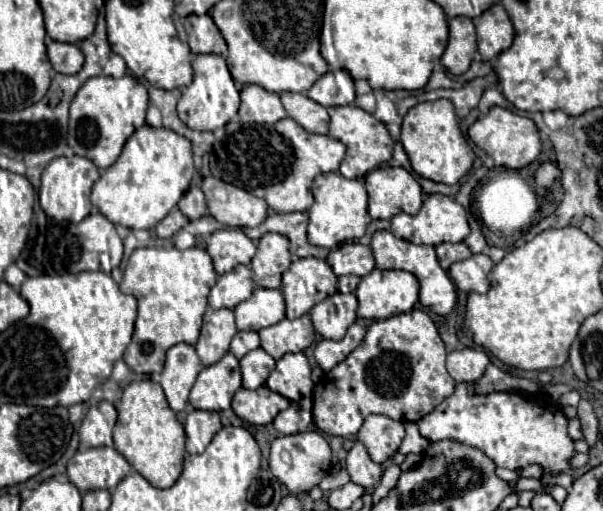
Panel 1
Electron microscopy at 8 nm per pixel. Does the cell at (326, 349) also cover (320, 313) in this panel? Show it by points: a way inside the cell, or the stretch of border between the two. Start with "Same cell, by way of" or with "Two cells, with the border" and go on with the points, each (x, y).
Two cells, with the border (319, 338), (341, 340), (341, 338), (344, 338), (345, 334), (348, 332), (349, 326), (351, 326), (351, 324), (354, 324), (358, 320)

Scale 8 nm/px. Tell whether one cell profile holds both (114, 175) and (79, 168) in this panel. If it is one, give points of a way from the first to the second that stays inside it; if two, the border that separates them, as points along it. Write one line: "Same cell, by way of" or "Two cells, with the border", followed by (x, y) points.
Two cells, with the border (94, 208), (92, 202), (90, 201), (90, 195), (92, 192), (93, 184), (95, 184), (95, 182), (100, 178), (101, 172)

